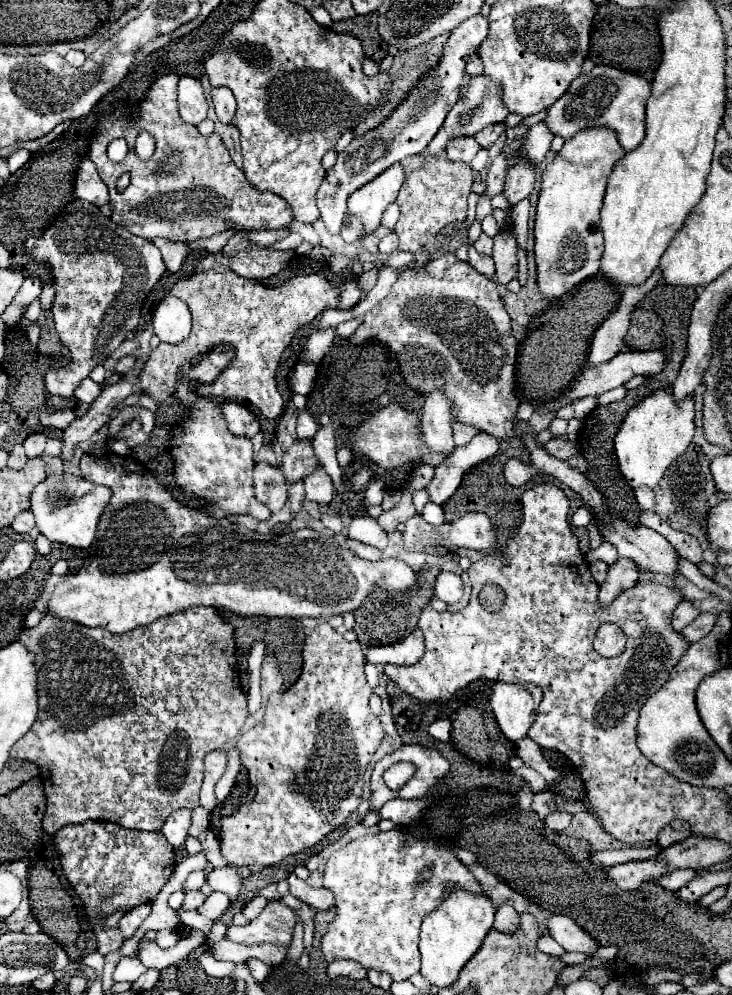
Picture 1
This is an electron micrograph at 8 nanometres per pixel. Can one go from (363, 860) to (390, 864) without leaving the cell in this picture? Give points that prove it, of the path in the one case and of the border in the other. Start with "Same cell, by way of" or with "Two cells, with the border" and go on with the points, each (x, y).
Same cell, by way of (377, 858)

